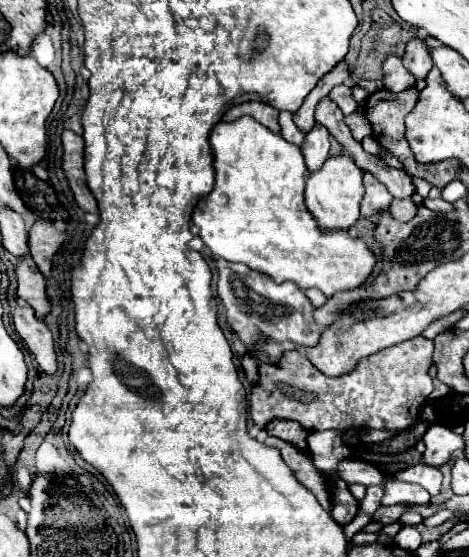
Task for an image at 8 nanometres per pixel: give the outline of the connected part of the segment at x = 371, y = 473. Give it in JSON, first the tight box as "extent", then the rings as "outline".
{"extent":[337,460,383,484],"outline":[[[341,460],[337,466],[337,476],[347,484],[379,484],[383,480],[377,466],[367,464],[363,460]]]}

